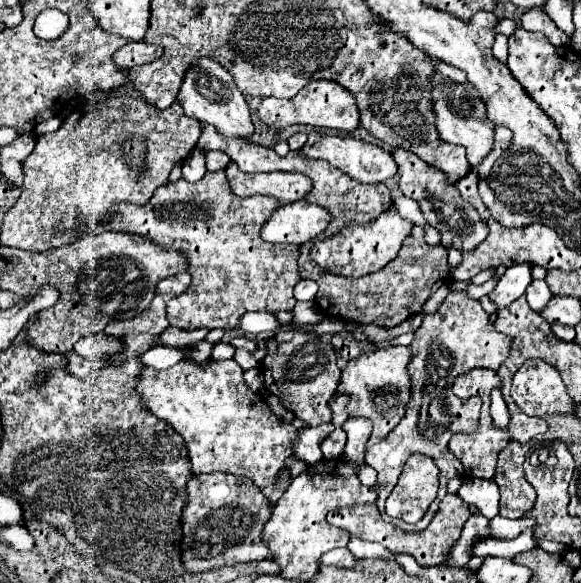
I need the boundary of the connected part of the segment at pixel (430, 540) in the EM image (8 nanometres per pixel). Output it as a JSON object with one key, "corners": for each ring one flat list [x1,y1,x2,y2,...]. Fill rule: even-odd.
{"corners":[[446,494,442,498,440,510,436,512,430,526,426,530,422,530,422,532,404,532,404,530,396,528,394,524,384,522,382,516,378,514,376,506,366,506,366,504,354,506,354,508,332,510,326,516,328,523,348,530,352,536,356,536,360,540,378,542,384,548,388,548,392,554,412,554,420,566,438,566,438,564,442,564,448,558,448,554,450,554,452,546,456,544,456,540,460,538,460,532,462,532,464,522,468,518,470,518,468,504,462,502,462,498,458,498,458,494]]}

